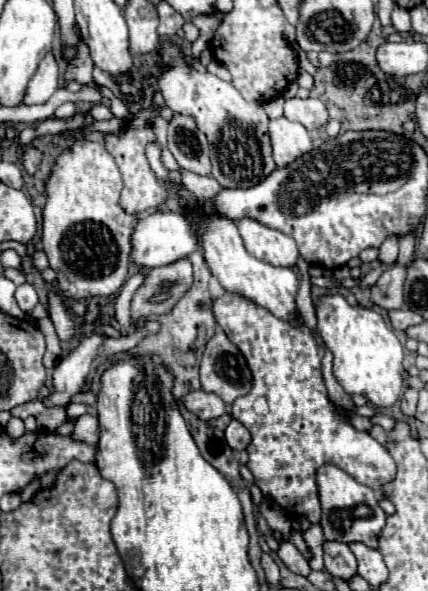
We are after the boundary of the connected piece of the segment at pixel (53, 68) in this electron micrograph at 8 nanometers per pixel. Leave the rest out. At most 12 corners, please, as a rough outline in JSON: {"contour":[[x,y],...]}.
{"contour":[[50,51],[28,85],[26,105],[46,103],[58,89],[60,57]]}

